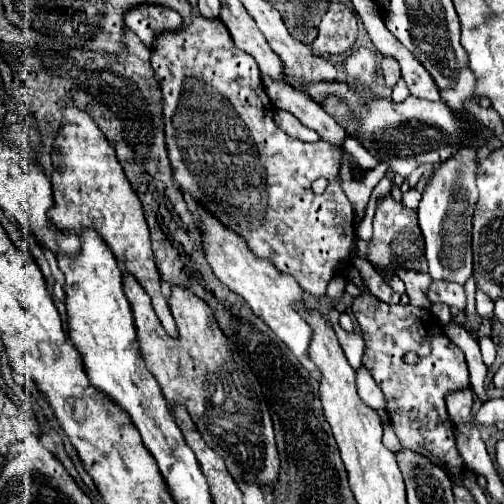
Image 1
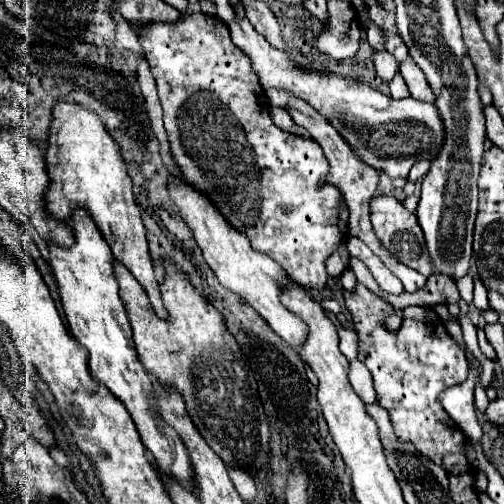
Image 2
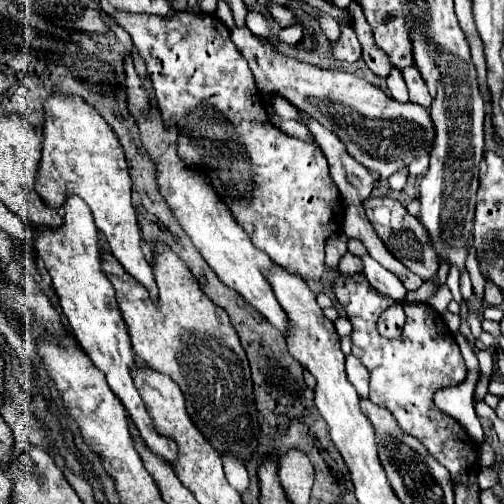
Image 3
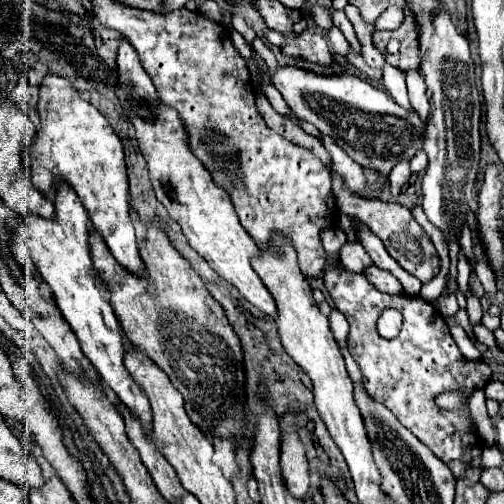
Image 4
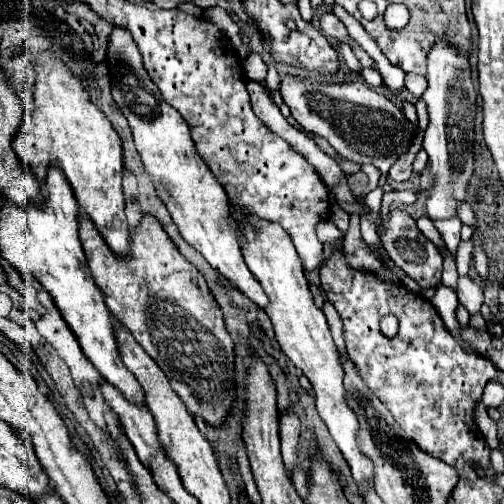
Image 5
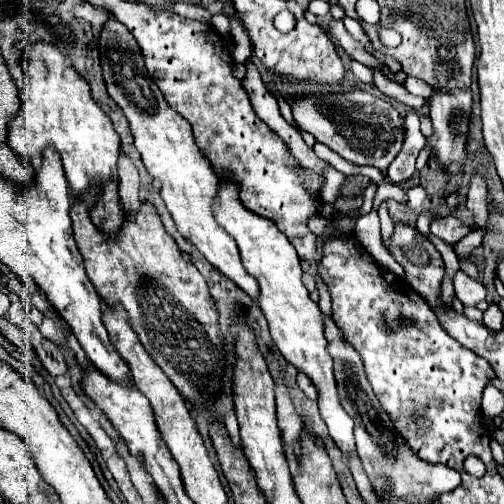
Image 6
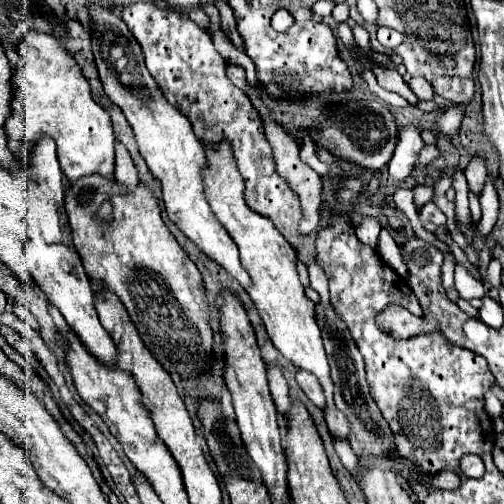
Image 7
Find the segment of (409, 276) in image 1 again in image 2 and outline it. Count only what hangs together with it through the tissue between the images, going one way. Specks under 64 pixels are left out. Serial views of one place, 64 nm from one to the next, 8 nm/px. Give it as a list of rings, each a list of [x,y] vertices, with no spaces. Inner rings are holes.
[[[268,88],[268,90],[266,90],[266,96],[268,96],[268,100],[270,100],[272,106],[286,108],[286,110],[292,114],[294,122],[296,122],[298,126],[302,126],[304,130],[308,130],[310,136],[324,148],[324,154],[326,154],[326,158],[330,160],[330,174],[320,179],[319,186],[322,187],[324,184],[330,183],[334,184],[336,188],[340,188],[340,192],[342,192],[342,196],[344,196],[344,200],[346,200],[346,204],[348,204],[348,210],[350,210],[348,234],[350,234],[350,236],[356,236],[356,238],[360,238],[360,240],[364,240],[364,242],[372,248],[372,252],[386,264],[386,268],[402,280],[406,292],[418,292],[418,290],[422,290],[422,288],[426,286],[426,280],[428,280],[428,278],[422,276],[422,274],[418,274],[418,272],[412,272],[412,268],[404,268],[404,264],[400,264],[396,258],[392,258],[392,256],[382,248],[382,244],[376,240],[376,236],[374,236],[374,232],[372,232],[372,224],[370,224],[370,200],[372,200],[374,190],[376,190],[376,186],[378,186],[380,170],[376,170],[376,168],[372,168],[372,166],[360,162],[358,158],[354,158],[350,146],[348,146],[346,140],[340,136],[340,132],[338,132],[328,120],[324,120],[324,116],[320,116],[320,112],[316,112],[310,104],[306,104],[306,100],[300,100],[298,96],[292,96],[292,92],[282,92],[282,88]]]

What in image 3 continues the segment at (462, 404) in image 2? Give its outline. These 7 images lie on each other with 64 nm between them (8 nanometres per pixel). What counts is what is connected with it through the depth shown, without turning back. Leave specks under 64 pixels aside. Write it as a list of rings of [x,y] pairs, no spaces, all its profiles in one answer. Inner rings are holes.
[[[459,331],[455,332],[453,336],[462,356],[464,356],[464,360],[466,360],[468,376],[458,386],[450,386],[450,388],[438,390],[436,396],[434,396],[434,402],[442,412],[446,412],[454,420],[458,420],[462,424],[462,428],[468,432],[468,436],[476,444],[482,444],[484,434],[482,434],[480,420],[478,420],[478,416],[474,412],[474,388],[476,388],[476,382],[478,382],[480,366],[478,366],[478,360],[476,360],[476,356],[474,356],[466,337]]]

